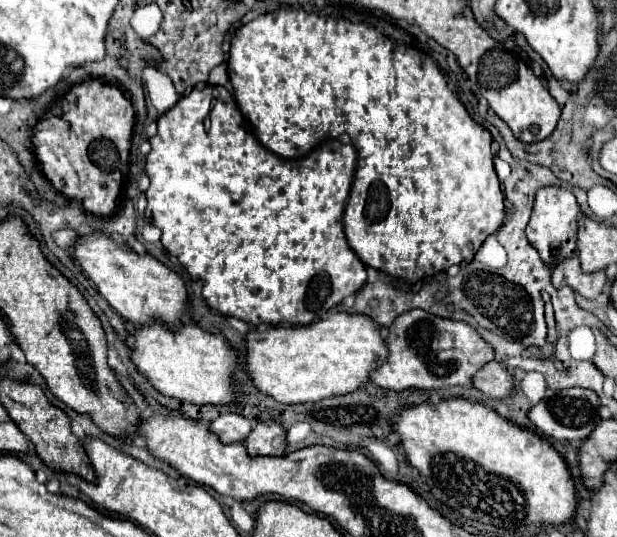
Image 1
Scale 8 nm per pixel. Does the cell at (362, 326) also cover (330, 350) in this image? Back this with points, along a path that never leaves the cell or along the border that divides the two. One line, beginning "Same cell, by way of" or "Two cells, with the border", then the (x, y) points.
Same cell, by way of (340, 347)

